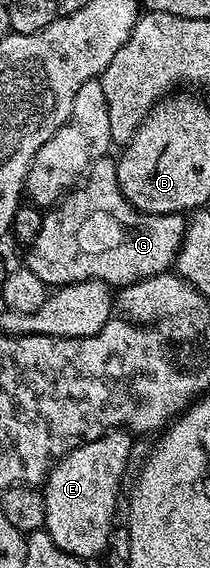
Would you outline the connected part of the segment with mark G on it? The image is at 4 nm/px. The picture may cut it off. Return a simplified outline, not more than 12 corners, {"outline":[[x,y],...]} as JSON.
{"outline":[[100,157],[44,213],[27,269],[123,287],[173,268],[185,214],[139,213]]}

